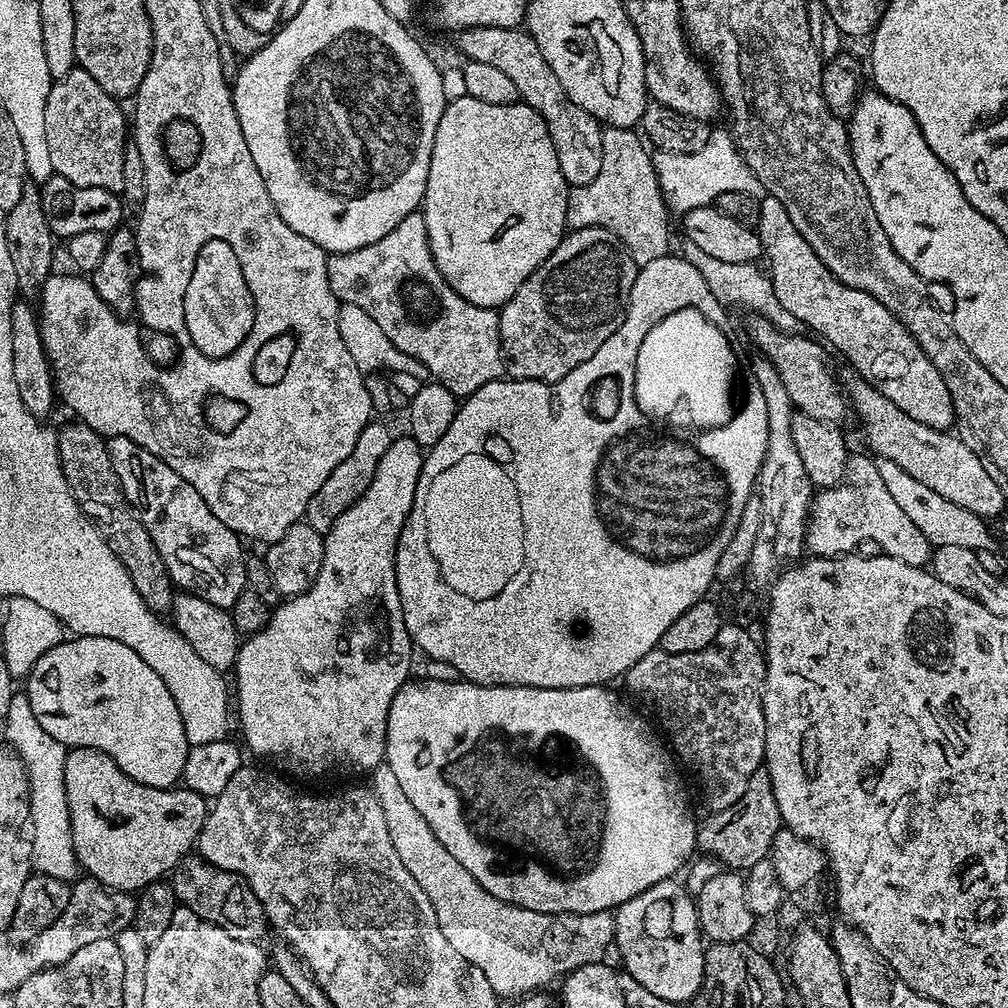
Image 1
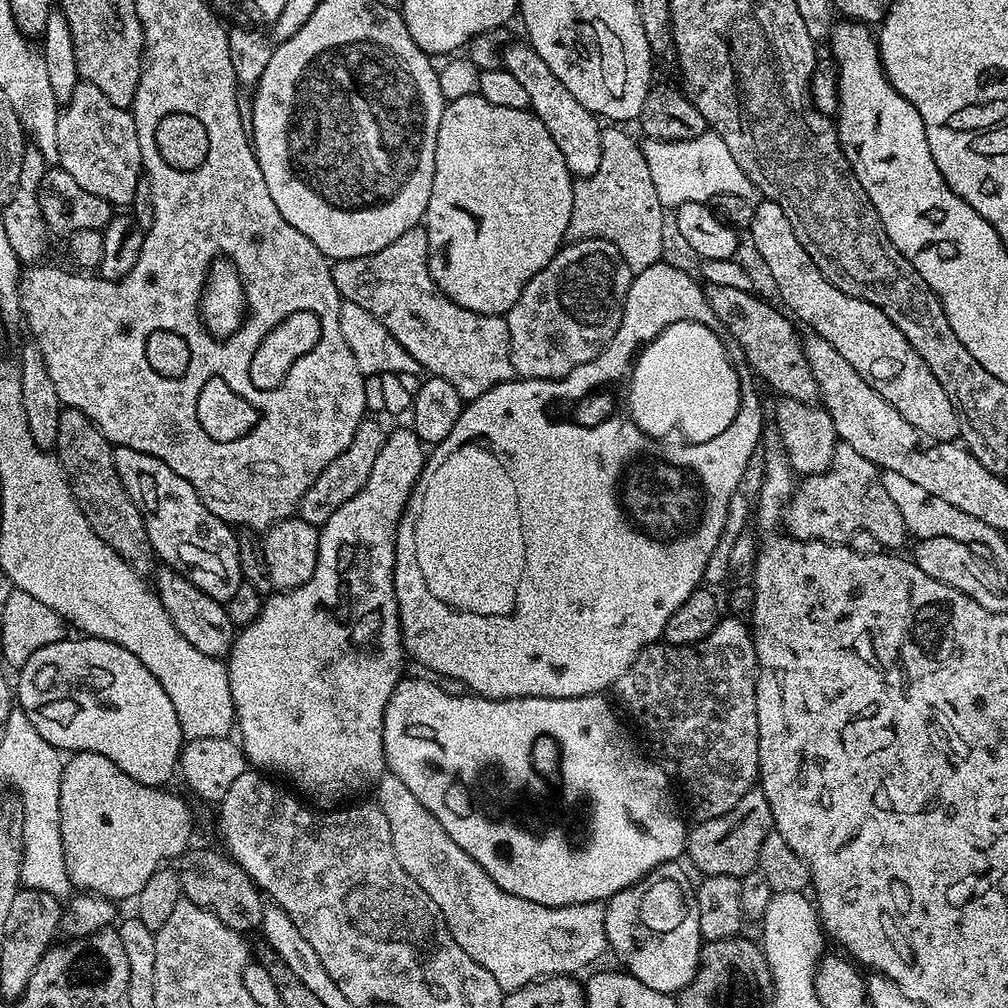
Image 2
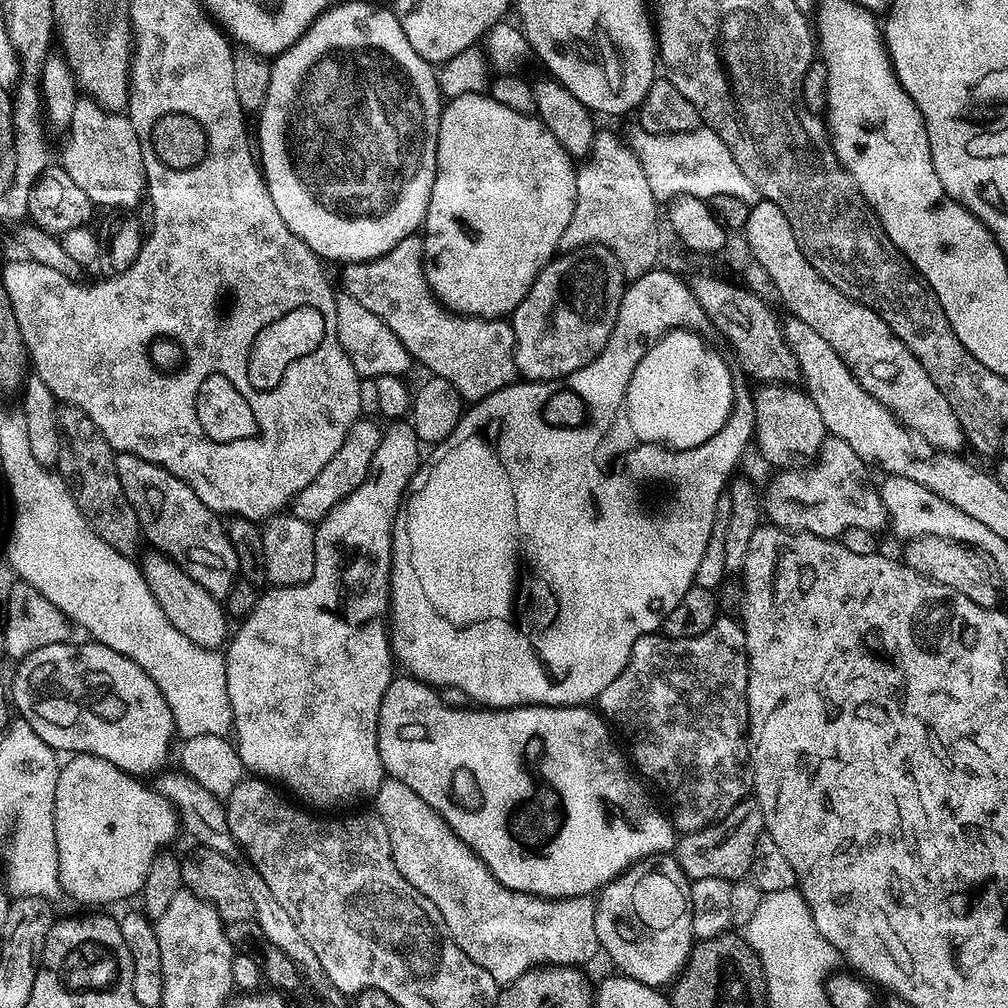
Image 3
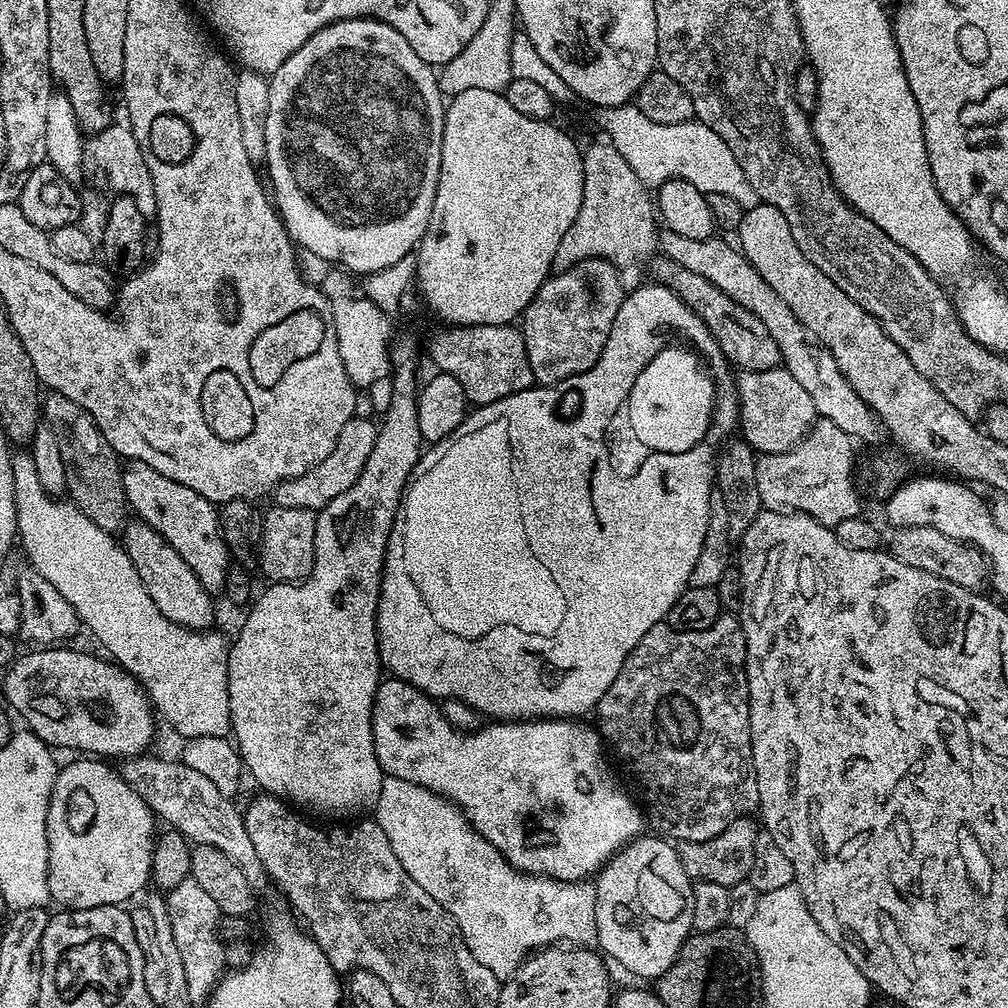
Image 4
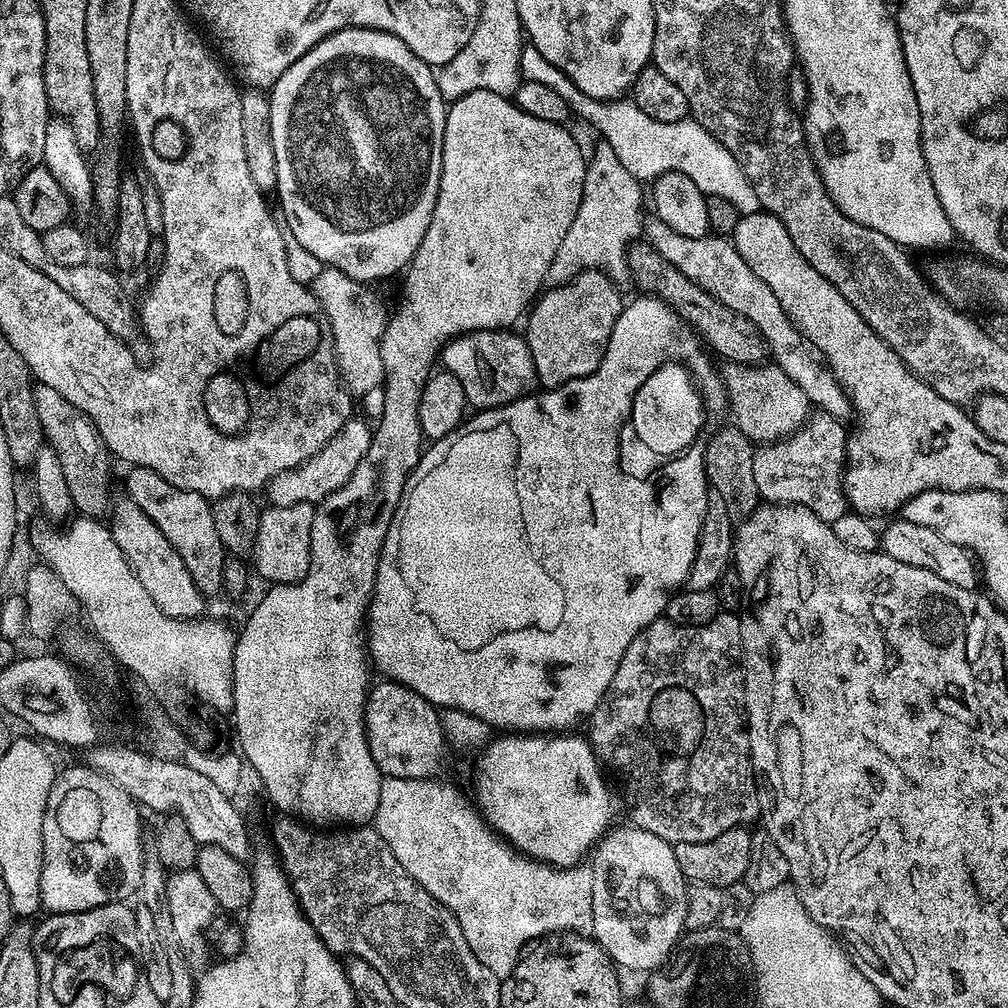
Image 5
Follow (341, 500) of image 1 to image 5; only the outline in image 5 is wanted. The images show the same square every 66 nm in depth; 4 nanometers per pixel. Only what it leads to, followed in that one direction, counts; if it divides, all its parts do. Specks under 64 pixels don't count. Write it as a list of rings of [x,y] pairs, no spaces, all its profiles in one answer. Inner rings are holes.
[[[349,418],[342,426],[342,430],[338,430],[338,434],[334,434],[334,438],[330,438],[326,446],[322,446],[322,450],[318,450],[318,454],[272,477],[266,485],[267,503],[271,506],[317,505],[330,494],[334,494],[334,490],[350,482],[350,474],[358,470],[358,462],[362,462],[362,458],[366,458],[366,450],[370,450],[373,434],[373,429],[367,419],[356,419]]]

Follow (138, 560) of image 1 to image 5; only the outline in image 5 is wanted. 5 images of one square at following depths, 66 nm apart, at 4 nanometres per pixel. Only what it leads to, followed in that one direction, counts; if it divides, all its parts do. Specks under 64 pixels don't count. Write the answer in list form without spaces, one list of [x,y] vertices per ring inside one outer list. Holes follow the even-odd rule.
[[[37,383],[33,394],[47,447],[52,448],[54,454],[58,454],[58,462],[62,462],[73,509],[84,518],[103,517],[103,512],[109,511],[108,495],[112,492],[112,476],[108,473],[110,453],[104,445],[104,439],[98,434],[92,419],[82,410],[78,410],[74,402],[69,402],[63,394],[58,394],[58,390]]]

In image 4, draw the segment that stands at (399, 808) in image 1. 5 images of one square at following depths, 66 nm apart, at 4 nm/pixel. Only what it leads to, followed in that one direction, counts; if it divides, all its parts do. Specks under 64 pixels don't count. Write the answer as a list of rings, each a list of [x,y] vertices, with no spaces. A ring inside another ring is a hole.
[[[385,775],[382,794],[374,809],[374,819],[382,826],[390,850],[402,862],[402,870],[440,903],[454,918],[470,954],[503,982],[513,976],[518,966],[528,959],[533,950],[551,946],[557,942],[575,942],[580,946],[592,946],[596,939],[596,886],[591,879],[551,880],[548,876],[534,876],[519,872],[508,863],[482,834],[472,828],[464,813],[445,796],[439,796],[428,788],[402,778]]]

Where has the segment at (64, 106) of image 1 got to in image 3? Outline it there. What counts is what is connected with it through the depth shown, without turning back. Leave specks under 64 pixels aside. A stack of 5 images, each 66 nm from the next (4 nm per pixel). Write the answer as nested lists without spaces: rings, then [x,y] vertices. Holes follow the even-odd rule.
[[[82,98],[75,106],[68,134],[70,138],[62,166],[70,174],[70,178],[85,191],[93,205],[135,209],[132,207],[136,202],[142,202],[147,193],[147,180],[141,143],[138,142],[138,134],[135,133],[127,115],[107,112],[90,98]]]

